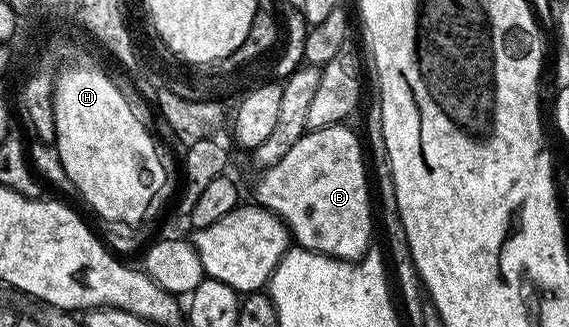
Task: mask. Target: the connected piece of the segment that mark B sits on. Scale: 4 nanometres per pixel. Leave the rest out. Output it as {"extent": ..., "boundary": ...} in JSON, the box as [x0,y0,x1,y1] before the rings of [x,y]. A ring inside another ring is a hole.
{"extent":[255,126,374,262],"boundary":[[[324,126],[303,134],[278,164],[261,173],[264,175],[256,186],[255,201],[284,221],[291,241],[299,249],[354,262],[373,245],[374,206],[368,203],[370,174],[364,171],[366,154],[361,139],[359,142],[355,132],[346,127]]]}

